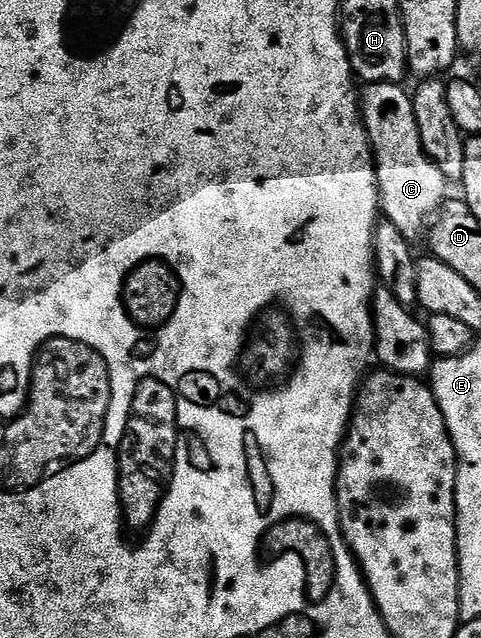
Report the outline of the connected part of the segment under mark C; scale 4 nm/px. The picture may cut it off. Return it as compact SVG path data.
M392 81L367 84L361 90L360 104L362 122L374 152L381 216L392 222L406 241L417 243L421 237L423 240L428 226L447 200L448 178L428 159L416 127L413 96L402 88L401 84Z

